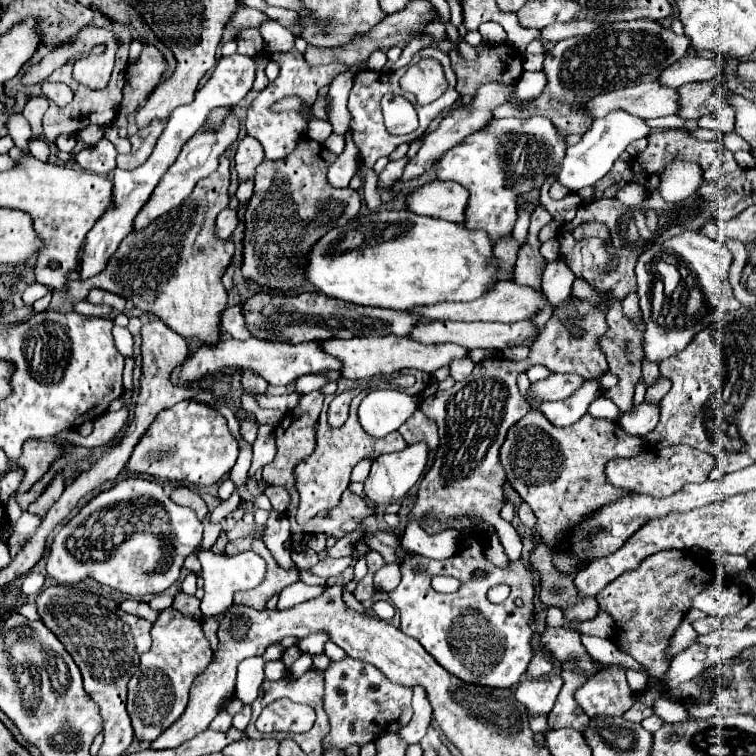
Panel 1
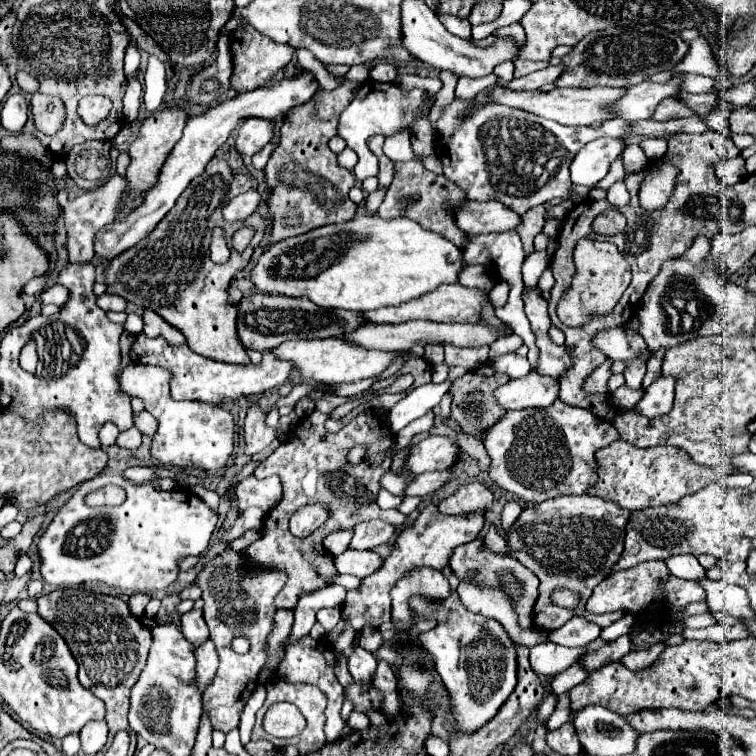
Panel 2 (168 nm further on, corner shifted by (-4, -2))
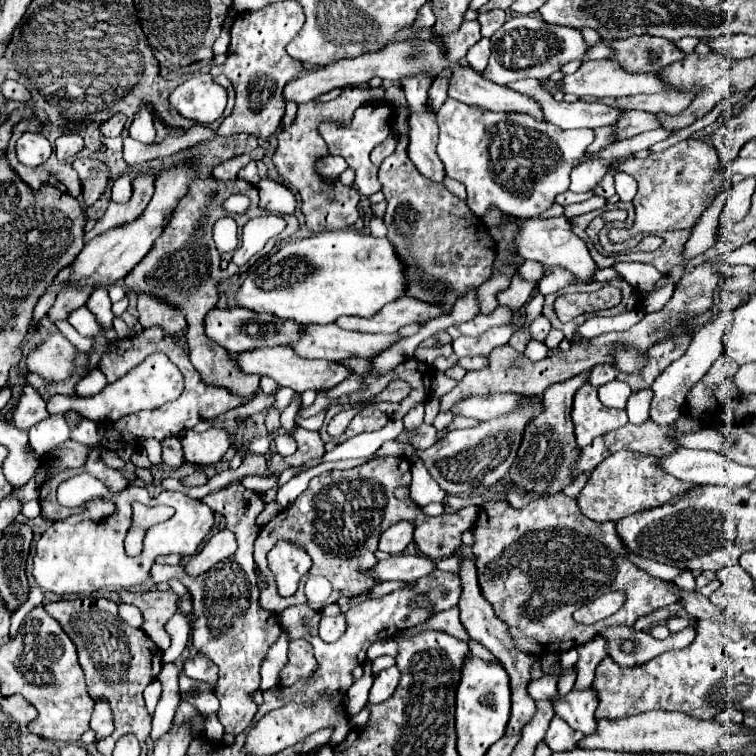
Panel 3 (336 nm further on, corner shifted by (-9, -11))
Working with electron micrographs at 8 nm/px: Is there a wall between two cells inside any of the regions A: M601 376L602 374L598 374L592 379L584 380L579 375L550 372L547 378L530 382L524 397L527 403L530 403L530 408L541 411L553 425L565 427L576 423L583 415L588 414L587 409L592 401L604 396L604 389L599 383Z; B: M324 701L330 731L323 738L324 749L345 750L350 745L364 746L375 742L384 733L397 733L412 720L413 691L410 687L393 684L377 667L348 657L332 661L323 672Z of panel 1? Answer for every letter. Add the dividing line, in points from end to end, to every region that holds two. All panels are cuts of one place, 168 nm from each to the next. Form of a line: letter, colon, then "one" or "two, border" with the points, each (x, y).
A: two, border (584, 380), (573, 393), (563, 399), (530, 403)
B: one

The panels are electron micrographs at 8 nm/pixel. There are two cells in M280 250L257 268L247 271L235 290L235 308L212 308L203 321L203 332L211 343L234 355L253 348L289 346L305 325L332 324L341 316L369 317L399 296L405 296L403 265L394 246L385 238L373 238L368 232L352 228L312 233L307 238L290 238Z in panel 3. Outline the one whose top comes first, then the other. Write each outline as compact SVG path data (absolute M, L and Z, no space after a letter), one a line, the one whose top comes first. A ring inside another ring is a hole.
M352 228L312 233L307 238L290 238L282 242L280 250L272 254L257 268L247 271L235 290L239 308L271 315L281 320L295 320L295 323L332 324L341 316L369 317L399 296L405 296L406 279L403 265L394 246L385 238L373 238L368 232Z
M212 308L203 321L203 332L211 343L225 348L234 355L237 352L245 352L253 348L289 346L291 341L299 337L299 332L305 325L295 323L295 320L281 320L271 315L259 315L244 308Z

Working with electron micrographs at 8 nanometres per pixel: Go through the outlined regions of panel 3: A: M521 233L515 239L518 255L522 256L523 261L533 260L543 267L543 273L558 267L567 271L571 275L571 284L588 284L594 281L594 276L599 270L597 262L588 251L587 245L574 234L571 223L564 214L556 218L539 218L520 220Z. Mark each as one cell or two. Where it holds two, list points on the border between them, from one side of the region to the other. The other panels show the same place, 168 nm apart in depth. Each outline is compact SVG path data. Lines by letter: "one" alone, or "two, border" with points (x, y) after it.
A: one

